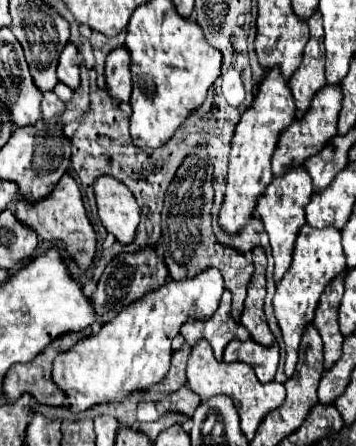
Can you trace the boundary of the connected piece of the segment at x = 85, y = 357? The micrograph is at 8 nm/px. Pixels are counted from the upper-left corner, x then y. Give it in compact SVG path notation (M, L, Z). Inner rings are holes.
M217 269L199 273L179 283L167 281L157 291L147 293L137 303L125 307L97 335L79 341L71 351L53 361L53 381L65 393L67 407L73 413L87 411L101 403L117 403L137 391L147 391L159 383L171 365L171 341L187 319L209 319L221 301L223 277Z

